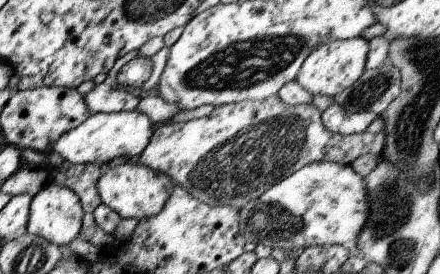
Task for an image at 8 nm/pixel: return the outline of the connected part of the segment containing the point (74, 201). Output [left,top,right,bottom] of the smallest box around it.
[25,183,83,248]

